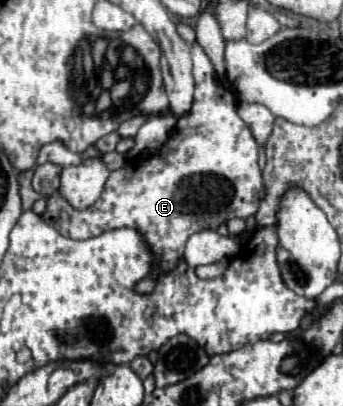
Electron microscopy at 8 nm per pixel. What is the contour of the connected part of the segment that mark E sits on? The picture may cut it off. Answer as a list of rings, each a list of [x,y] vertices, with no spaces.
[[[197,42],[191,48],[191,56],[193,56],[193,76],[195,76],[195,102],[193,102],[191,112],[177,122],[171,138],[163,144],[161,152],[153,156],[133,158],[121,170],[111,172],[105,184],[105,192],[101,194],[97,204],[93,204],[93,208],[75,210],[55,192],[53,196],[47,198],[47,210],[43,214],[43,220],[47,224],[53,224],[53,228],[57,228],[63,236],[67,234],[73,240],[99,236],[113,228],[137,228],[139,232],[143,232],[143,236],[149,240],[149,244],[163,258],[165,264],[157,264],[157,270],[153,272],[153,276],[137,284],[137,292],[141,294],[149,294],[153,290],[155,276],[159,270],[173,268],[177,258],[183,256],[185,244],[191,234],[205,228],[217,230],[219,224],[225,224],[231,218],[245,220],[253,216],[259,208],[259,190],[263,186],[261,170],[257,164],[259,146],[253,140],[247,124],[237,114],[235,94],[217,80],[217,74],[209,56],[203,52],[203,48]]]

